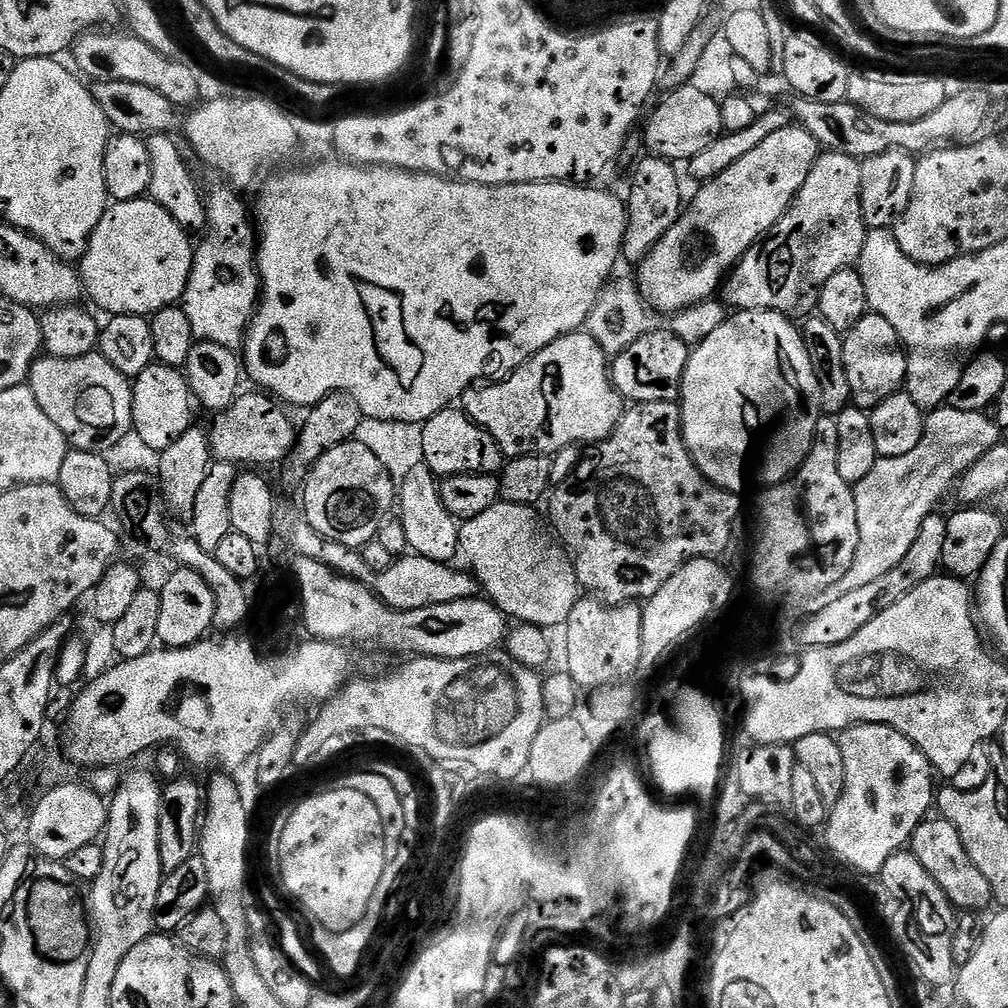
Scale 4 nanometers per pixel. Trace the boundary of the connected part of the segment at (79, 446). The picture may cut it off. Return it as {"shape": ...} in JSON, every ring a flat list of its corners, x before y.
{"shape":[[99,351,86,354,82,358,54,358,44,354,32,364,26,381,28,388,34,390,38,406,46,410,46,415,62,434,68,437,68,443,75,450,105,454,118,442,132,432,132,380,123,376]]}

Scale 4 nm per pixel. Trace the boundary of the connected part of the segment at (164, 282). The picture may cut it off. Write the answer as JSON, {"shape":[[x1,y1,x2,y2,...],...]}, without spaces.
{"shape":[[141,198,138,200,117,200,109,203,108,209,102,214,102,222,98,222,98,226,94,230,94,234,88,243,86,254,78,262,78,271,80,274,80,283,82,292,85,297,89,296,98,307,108,316,121,316,122,314,134,314,135,316,151,317,158,310,163,308,171,308,179,305,184,298,184,291,188,285,190,278,190,270,192,269,192,254,194,251,194,240,191,240,189,229,184,228,178,222,174,222,174,218,170,218,170,214,166,214,166,210,162,206,158,206,158,202,151,198]]}

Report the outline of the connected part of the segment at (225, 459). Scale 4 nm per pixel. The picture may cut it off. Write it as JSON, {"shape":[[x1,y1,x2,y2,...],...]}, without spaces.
{"shape":[[260,390,245,391,224,412,211,417,208,445,213,461,237,466,260,466,287,461,296,445,297,425,283,412,285,409,271,395]]}

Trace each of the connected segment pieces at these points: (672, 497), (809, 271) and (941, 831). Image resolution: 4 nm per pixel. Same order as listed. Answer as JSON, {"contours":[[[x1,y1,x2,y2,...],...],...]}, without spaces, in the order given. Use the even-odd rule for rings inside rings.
{"contours":[[[667,400,666,402,646,402,645,404,632,404,625,411,624,416,618,422,618,426,605,440,591,449,588,457,586,455,579,461,576,469,561,484,555,485,547,497,548,516,552,519,551,531,555,539,563,545,572,560,573,568,577,572,577,582,585,593,591,594,595,599,600,600,609,606,631,604,633,602,645,602,675,574,683,564,692,559,704,557,720,558,728,548,732,540,732,523,740,512,741,497,734,492,727,492,725,488,719,488,717,484,707,480,700,473,700,467,692,460,688,453,688,447,684,441,684,431,680,428,680,405,679,403]],[[821,151,806,182,802,182,802,190,798,190,792,205,788,207,788,212,760,243,750,246,748,253,725,279,722,296,733,309,741,312,780,312,789,318,807,317,819,305,820,291,822,286,826,286,827,280,833,274,838,274,838,270,851,268,859,261,862,246,869,234,862,218,860,166,861,161,846,154]],[[925,818,914,830,910,841,910,851,912,855,926,866,926,874,942,886,946,898,952,903,953,908,968,912,980,912,987,904,993,903,990,882,986,882,986,877,982,875,982,870,970,862,970,854,966,854,966,846,962,846,962,838,958,830,951,822,943,818]]]}

